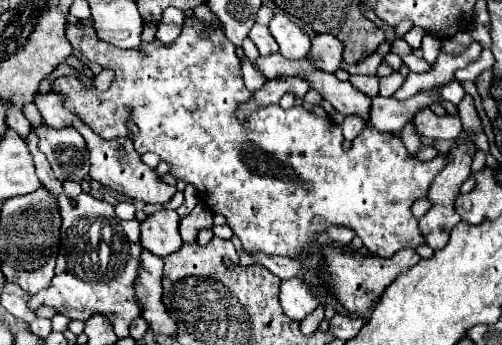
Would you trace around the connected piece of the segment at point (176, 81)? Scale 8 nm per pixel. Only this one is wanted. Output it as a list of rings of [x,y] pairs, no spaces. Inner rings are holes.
[[[188,17],[186,23],[184,23],[184,29],[180,33],[180,37],[172,43],[172,45],[162,45],[158,39],[154,39],[152,43],[142,43],[138,49],[118,49],[114,45],[104,45],[96,32],[90,25],[66,25],[66,37],[68,41],[72,43],[74,49],[78,49],[85,57],[92,61],[92,63],[98,63],[102,67],[108,67],[114,71],[114,79],[112,79],[112,85],[108,91],[100,93],[96,91],[94,87],[86,87],[82,79],[74,77],[74,75],[64,75],[64,77],[58,77],[56,83],[54,83],[53,91],[58,91],[64,95],[66,99],[66,107],[70,111],[74,111],[84,123],[88,123],[88,127],[92,127],[100,137],[104,139],[118,139],[118,137],[128,137],[128,131],[126,131],[126,119],[132,119],[136,125],[138,125],[138,133],[132,133],[130,139],[134,141],[134,147],[136,151],[142,155],[146,151],[152,151],[156,155],[160,155],[162,161],[166,161],[170,165],[170,173],[176,177],[176,179],[182,179],[186,183],[192,183],[196,189],[198,189],[198,197],[200,201],[214,213],[220,213],[228,219],[228,225],[230,229],[234,231],[234,235],[242,241],[242,247],[248,255],[256,255],[256,253],[266,253],[266,255],[288,255],[288,257],[310,257],[312,255],[312,247],[316,243],[316,235],[324,233],[330,225],[342,225],[342,227],[348,227],[352,229],[364,243],[364,247],[372,253],[372,255],[378,255],[378,257],[392,257],[396,251],[404,249],[404,247],[410,247],[410,249],[416,249],[418,245],[424,243],[424,237],[418,229],[418,219],[412,215],[412,203],[420,197],[426,197],[428,195],[428,189],[434,181],[434,177],[444,169],[446,165],[446,155],[436,155],[432,161],[418,161],[414,159],[404,143],[400,141],[400,137],[392,137],[388,133],[380,133],[376,129],[364,129],[356,139],[354,139],[354,145],[352,149],[344,151],[342,149],[342,131],[340,127],[330,119],[330,117],[318,117],[310,111],[306,111],[302,105],[294,105],[290,109],[282,109],[280,105],[270,105],[270,107],[262,107],[258,109],[250,119],[248,123],[238,123],[236,119],[236,109],[240,103],[244,103],[248,99],[248,89],[244,87],[244,81],[242,81],[242,69],[240,69],[240,59],[236,55],[236,47],[226,39],[224,31],[220,29],[218,23],[202,23],[198,21],[196,17]],[[202,33],[208,33],[210,39],[202,39],[200,35]]]

